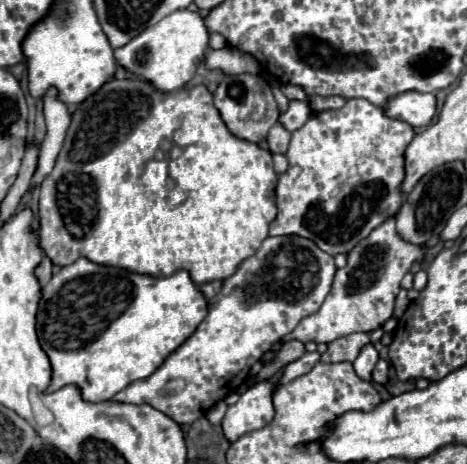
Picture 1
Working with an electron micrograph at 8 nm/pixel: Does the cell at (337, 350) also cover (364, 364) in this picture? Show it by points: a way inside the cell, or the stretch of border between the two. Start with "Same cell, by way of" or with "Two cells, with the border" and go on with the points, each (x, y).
Two cells, with the border (353, 362), (358, 358), (360, 351), (366, 345), (368, 345), (368, 343), (371, 342)

